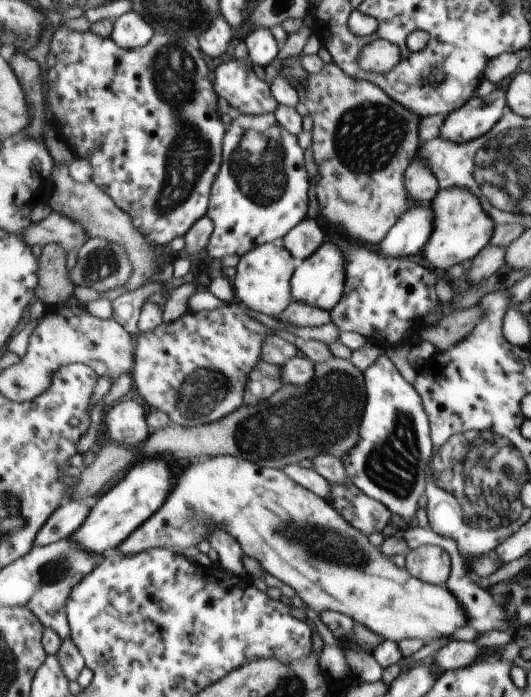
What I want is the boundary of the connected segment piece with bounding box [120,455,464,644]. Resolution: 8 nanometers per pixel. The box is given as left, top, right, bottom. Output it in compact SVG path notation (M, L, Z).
M219 455L210 457L209 460L195 464L187 463L187 468L183 468L183 474L177 474L177 482L175 488L171 491L166 503L149 519L145 524L142 524L137 531L134 532L123 544L121 544L120 551L127 555L136 555L145 552L146 550L162 548L174 549L181 553L185 548L196 547L201 540L207 540L208 536L215 530L215 528L225 529L230 532L240 543L244 554L248 557L258 560L263 564L263 568L267 572L281 582L289 585L295 593L301 598L305 606L311 607L317 613L325 612L325 610L333 610L349 616L353 623L361 623L368 629L371 629L375 634L378 634L384 640L392 640L399 642L403 639L417 639L425 640L425 644L429 644L432 640L449 636L453 630L463 625L464 617L462 616L462 608L460 604L453 598L453 595L441 585L430 585L420 581L415 577L411 577L410 573L405 568L397 567L393 561L388 559L380 550L380 547L372 545L367 536L357 529L353 528L343 517L340 512L332 507L332 504L325 500L322 496L311 492L311 489L305 488L302 484L294 481L283 469L274 469L269 467L262 467L250 460L244 458Z

